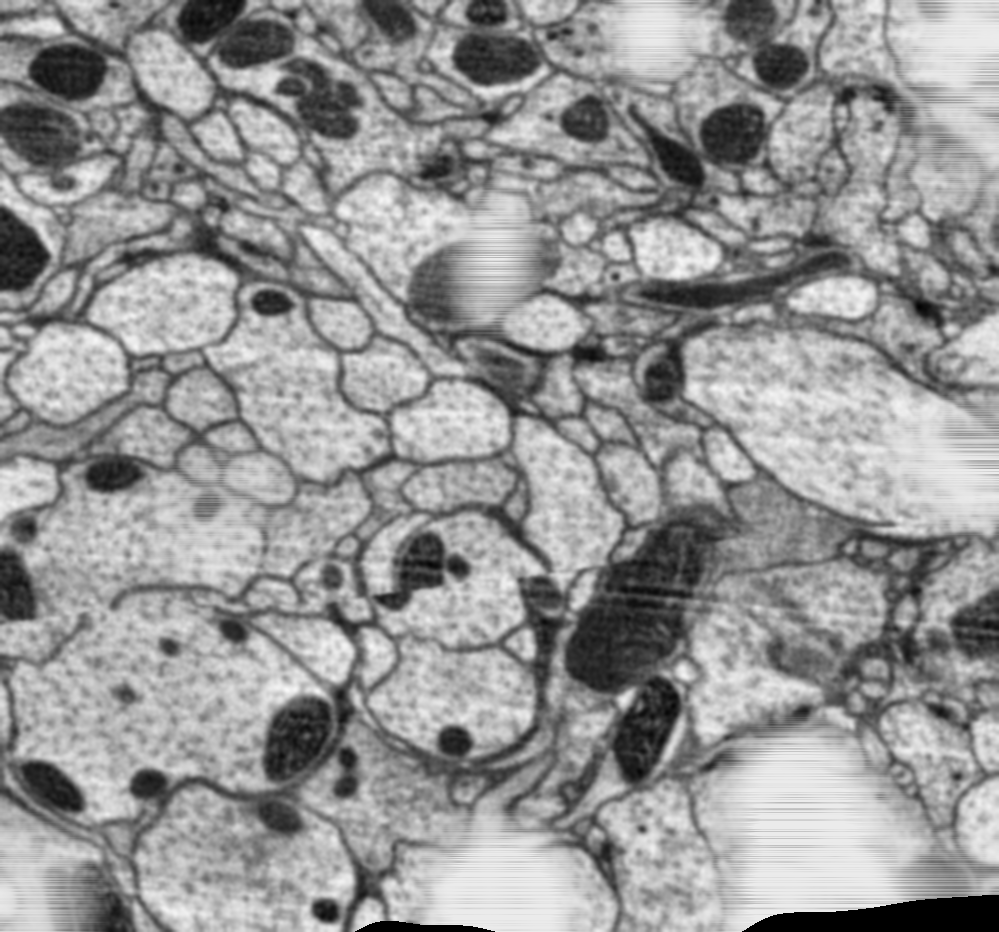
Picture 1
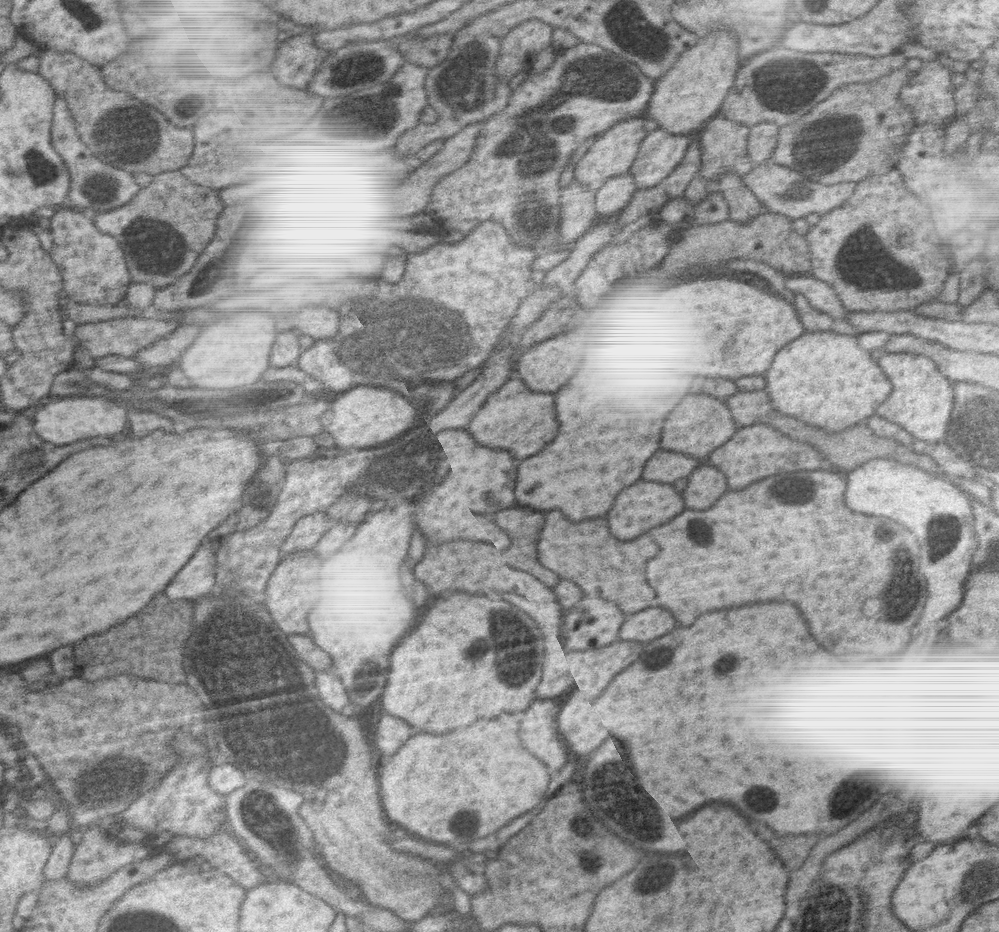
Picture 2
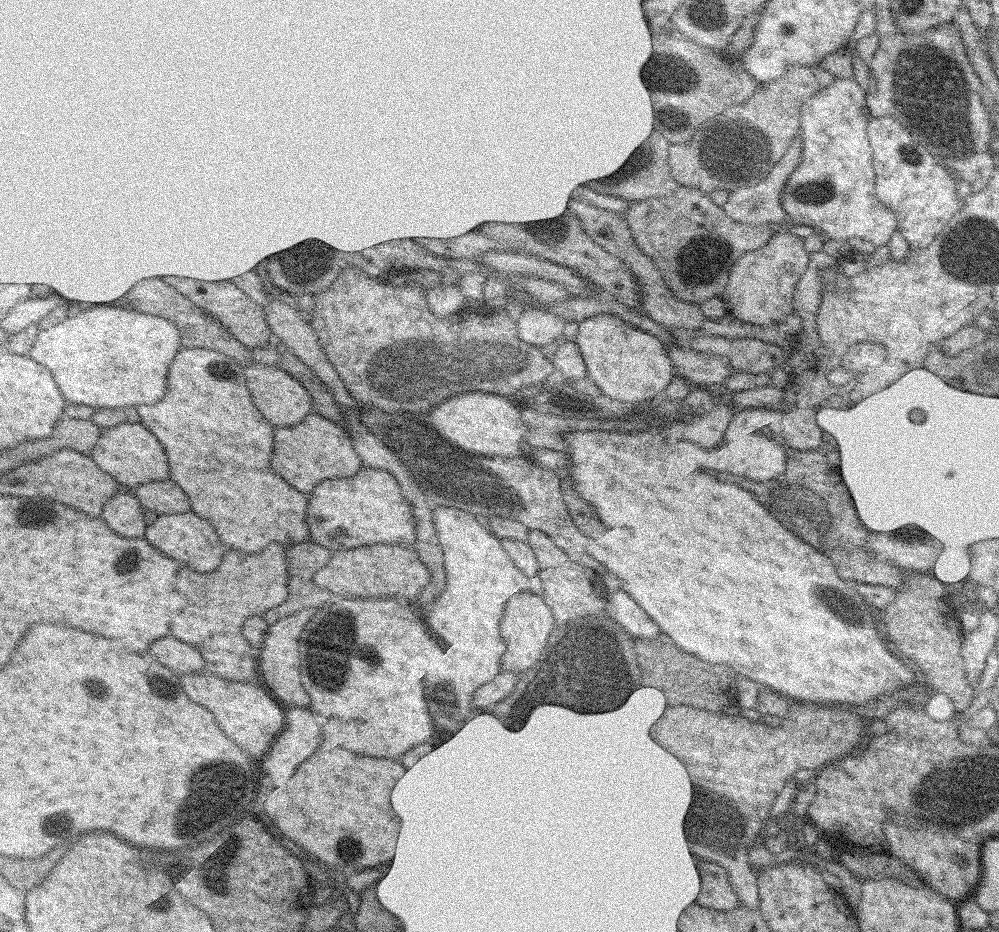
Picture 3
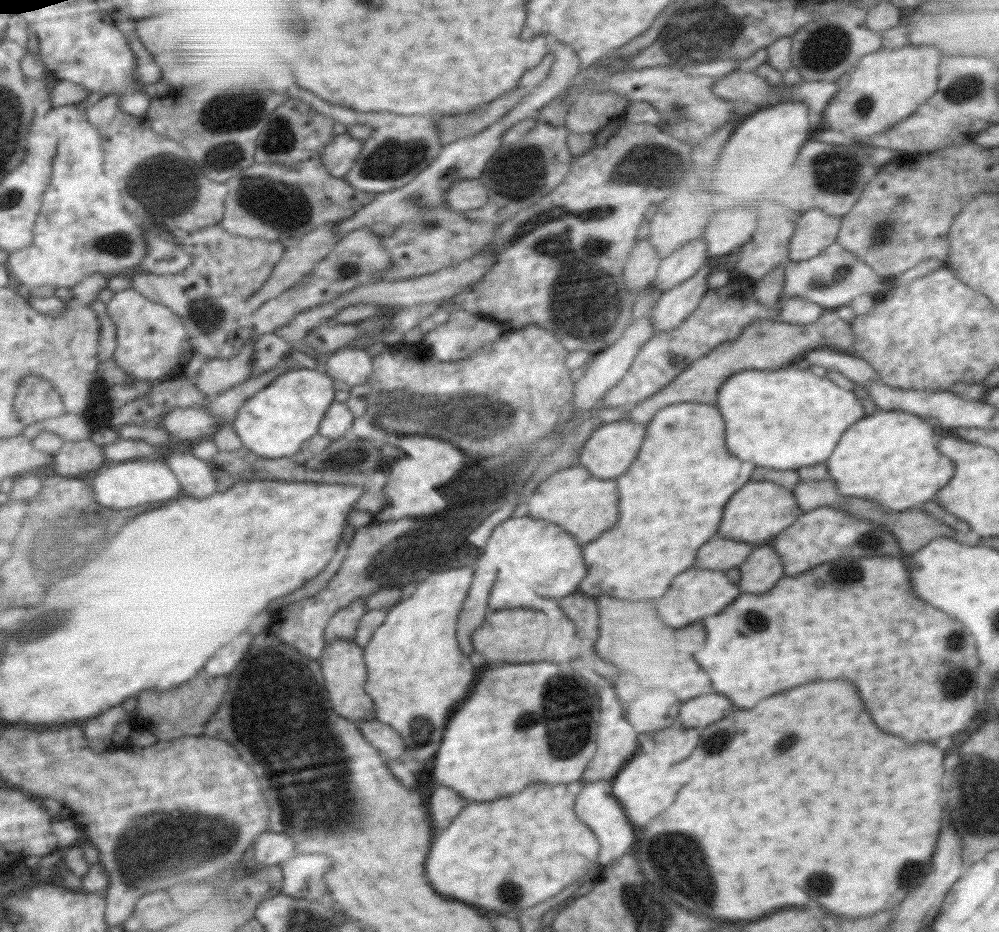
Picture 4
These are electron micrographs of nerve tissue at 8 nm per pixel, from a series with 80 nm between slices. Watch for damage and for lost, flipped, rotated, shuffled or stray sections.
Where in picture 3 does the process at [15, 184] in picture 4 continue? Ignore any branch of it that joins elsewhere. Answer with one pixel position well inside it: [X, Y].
[922, 195]

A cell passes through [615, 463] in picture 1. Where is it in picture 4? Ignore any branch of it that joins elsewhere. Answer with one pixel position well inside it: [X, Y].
[343, 662]

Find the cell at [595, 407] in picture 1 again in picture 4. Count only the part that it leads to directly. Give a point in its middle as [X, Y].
[344, 624]

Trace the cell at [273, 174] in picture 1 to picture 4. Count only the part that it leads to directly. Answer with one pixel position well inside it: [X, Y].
[684, 264]

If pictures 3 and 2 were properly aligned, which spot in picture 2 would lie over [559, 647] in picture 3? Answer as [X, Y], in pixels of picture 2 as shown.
[258, 613]

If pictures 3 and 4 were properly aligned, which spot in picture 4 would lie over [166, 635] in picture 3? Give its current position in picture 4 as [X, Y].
[712, 692]

